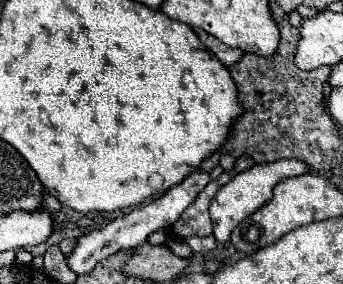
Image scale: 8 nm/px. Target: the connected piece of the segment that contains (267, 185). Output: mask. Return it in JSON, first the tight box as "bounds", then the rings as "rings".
{"bounds":[209,160,309,244],"rings":[[[277,160],[273,164],[255,164],[253,168],[235,174],[213,198],[211,206],[209,206],[209,214],[213,220],[213,236],[217,238],[217,242],[225,244],[229,242],[229,234],[231,230],[245,220],[247,216],[251,216],[253,212],[257,212],[261,206],[265,206],[271,200],[271,190],[275,188],[275,184],[279,184],[285,178],[293,178],[293,176],[301,176],[309,172],[307,166],[301,160]]]}

